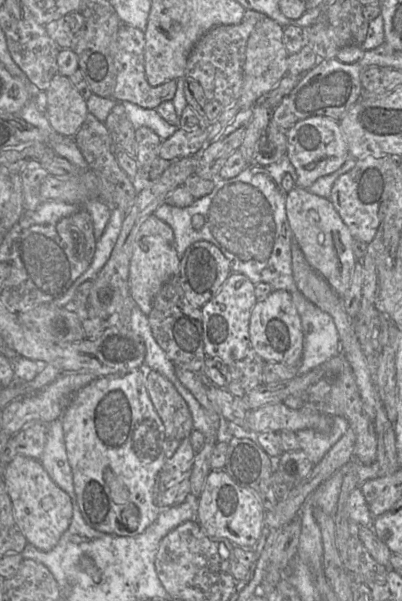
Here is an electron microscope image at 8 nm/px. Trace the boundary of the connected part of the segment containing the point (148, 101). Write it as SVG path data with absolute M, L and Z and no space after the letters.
M121 24L117 37L116 82L112 98L127 101L147 109L155 109L164 101L172 101L177 81L170 80L156 87L149 85L144 68L145 39L144 32L131 25Z

